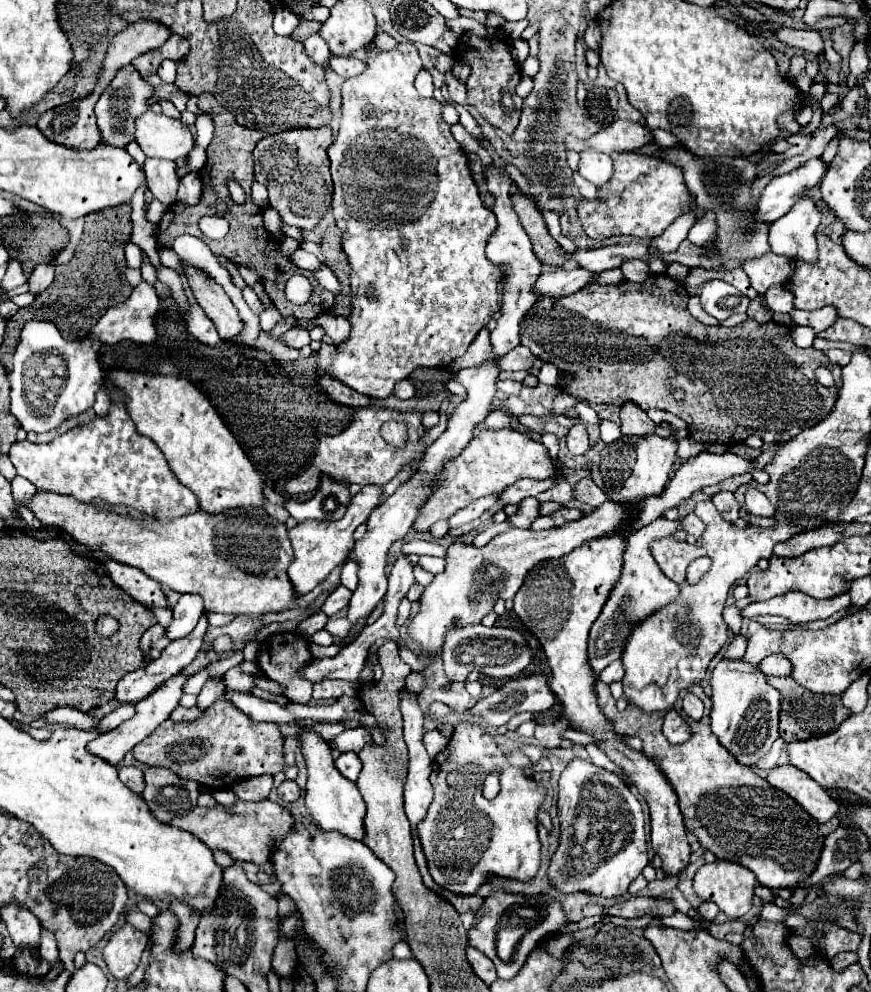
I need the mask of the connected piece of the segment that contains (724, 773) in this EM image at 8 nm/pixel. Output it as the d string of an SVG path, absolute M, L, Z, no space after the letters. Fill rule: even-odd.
M596 681L596 691L600 695L600 709L614 721L616 731L644 741L644 755L652 759L672 783L678 793L686 829L696 835L704 849L712 851L718 859L744 865L756 875L760 885L770 889L794 889L814 873L824 849L820 823L792 801L792 797L758 777L752 767L738 763L718 743L710 731L708 709L700 721L688 719L692 727L690 741L672 745L662 735L662 713L644 713L632 703L620 713L606 683Z

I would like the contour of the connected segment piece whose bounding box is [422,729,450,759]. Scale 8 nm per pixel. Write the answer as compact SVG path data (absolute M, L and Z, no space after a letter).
M432 729L432 731L426 731L424 733L424 747L426 747L426 751L428 751L428 755L434 759L436 757L436 753L440 753L440 751L444 751L446 747L448 747L448 737L444 737L438 729Z

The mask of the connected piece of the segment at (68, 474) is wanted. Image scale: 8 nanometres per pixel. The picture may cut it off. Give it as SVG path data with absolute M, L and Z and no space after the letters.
M112 389L112 405L106 415L102 415L102 417L96 415L92 421L68 429L64 435L52 439L50 443L16 441L10 447L8 455L10 455L18 475L32 481L38 487L38 491L70 495L84 503L102 501L108 507L124 505L124 507L136 509L140 513L146 513L154 519L176 519L176 517L184 517L188 513L200 511L196 495L192 491L188 491L186 485L182 485L176 479L164 453L160 453L158 445L154 445L152 439L148 439L136 431L136 425L126 411L126 397L124 397L122 389Z

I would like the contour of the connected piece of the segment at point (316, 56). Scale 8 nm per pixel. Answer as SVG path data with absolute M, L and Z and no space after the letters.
M310 35L304 41L304 49L306 55L316 63L316 65L324 65L330 59L330 51L328 51L328 43L320 37L320 35Z

